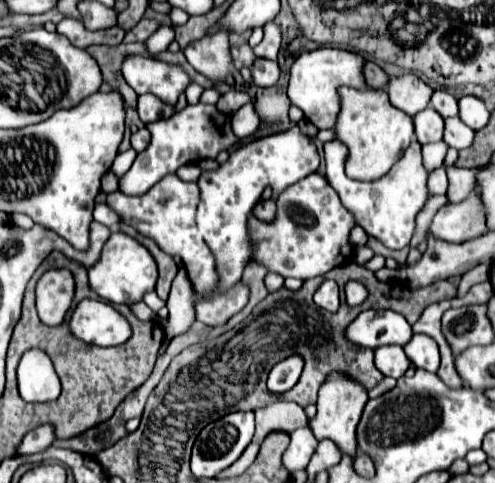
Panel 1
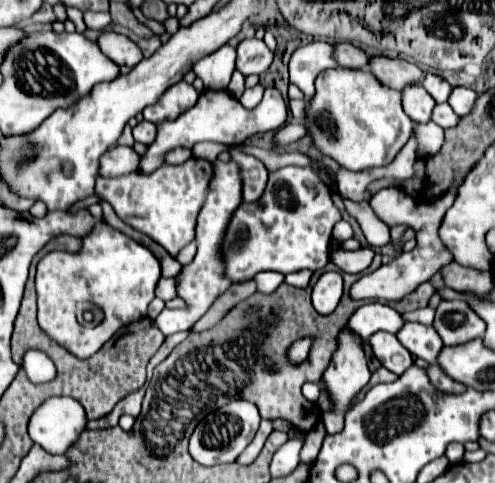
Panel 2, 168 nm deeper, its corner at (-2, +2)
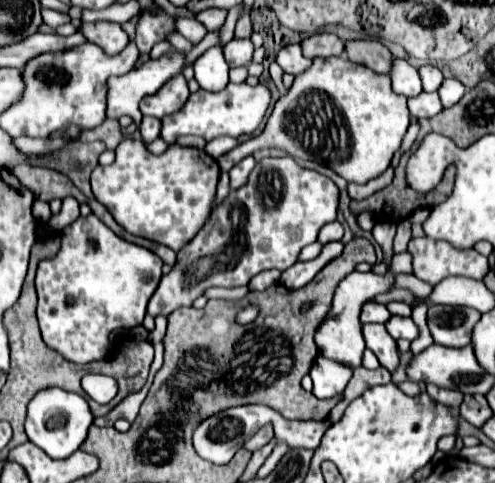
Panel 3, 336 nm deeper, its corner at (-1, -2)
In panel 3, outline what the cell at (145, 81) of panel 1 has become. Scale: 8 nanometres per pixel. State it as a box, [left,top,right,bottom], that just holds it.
[82,22,128,56]

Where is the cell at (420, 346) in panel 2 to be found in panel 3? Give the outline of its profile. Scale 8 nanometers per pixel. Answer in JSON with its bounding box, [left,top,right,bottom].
[386,316,418,340]

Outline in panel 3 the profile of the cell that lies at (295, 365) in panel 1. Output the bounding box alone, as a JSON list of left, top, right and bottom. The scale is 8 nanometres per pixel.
[360,302,392,324]

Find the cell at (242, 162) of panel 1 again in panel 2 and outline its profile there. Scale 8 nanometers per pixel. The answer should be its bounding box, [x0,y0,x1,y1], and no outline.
[153,162,241,334]

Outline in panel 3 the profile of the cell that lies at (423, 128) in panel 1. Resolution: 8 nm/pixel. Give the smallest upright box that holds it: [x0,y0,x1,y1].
[390,60,422,98]

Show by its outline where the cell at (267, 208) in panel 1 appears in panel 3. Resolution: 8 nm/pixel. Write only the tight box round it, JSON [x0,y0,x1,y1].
[230,156,256,190]

